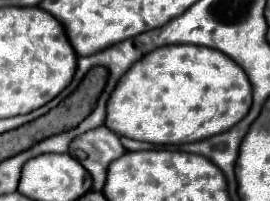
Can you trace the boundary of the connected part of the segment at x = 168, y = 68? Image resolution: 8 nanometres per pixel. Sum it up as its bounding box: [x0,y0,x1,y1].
[106,46,252,144]

